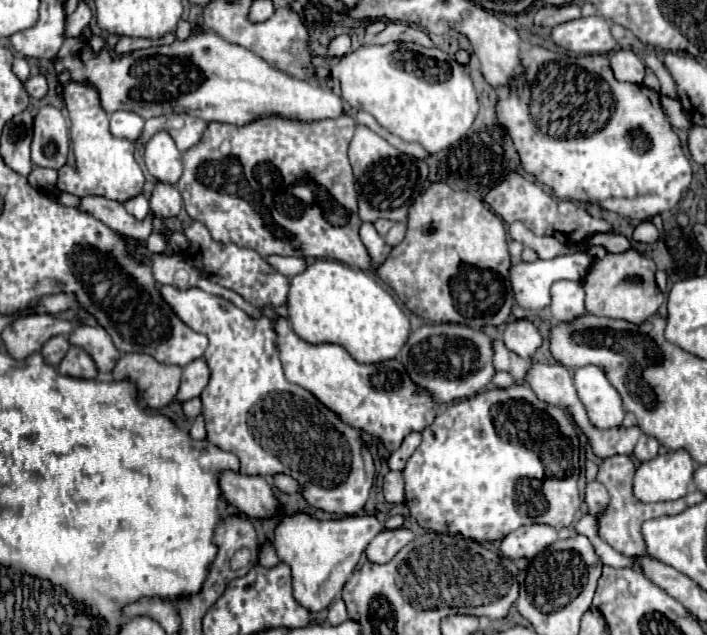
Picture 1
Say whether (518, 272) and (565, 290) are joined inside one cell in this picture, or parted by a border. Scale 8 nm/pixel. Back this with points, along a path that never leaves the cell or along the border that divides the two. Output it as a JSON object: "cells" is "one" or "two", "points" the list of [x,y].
{"cells":"two","points":[[548,310],[548,307],[551,304],[551,287],[556,282],[559,282],[560,280],[582,282]]}

